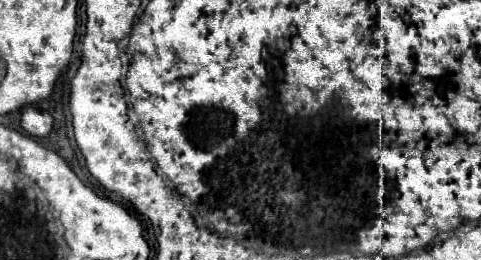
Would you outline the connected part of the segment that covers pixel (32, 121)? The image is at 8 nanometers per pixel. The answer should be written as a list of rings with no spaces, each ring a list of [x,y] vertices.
[[[34,106],[24,108],[22,112],[22,128],[36,138],[46,138],[52,132],[52,116],[48,112],[40,112]]]

